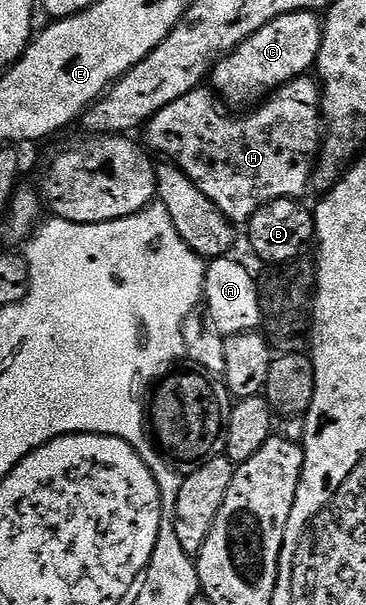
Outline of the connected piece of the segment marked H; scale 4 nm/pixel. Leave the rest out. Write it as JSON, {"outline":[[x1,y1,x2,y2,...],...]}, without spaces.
{"outline":[[312,77,291,79,247,113,236,114,240,116,228,115,229,108,218,101,215,90,204,90,197,89,186,93,186,97,178,97,178,101,166,105,166,109,148,120,143,128,147,150,161,151,165,160,182,168,186,177,190,177,190,181,194,181,234,225,247,224,254,213,268,203,304,197,308,186,313,186,314,168,322,146,322,88,319,82]]}

